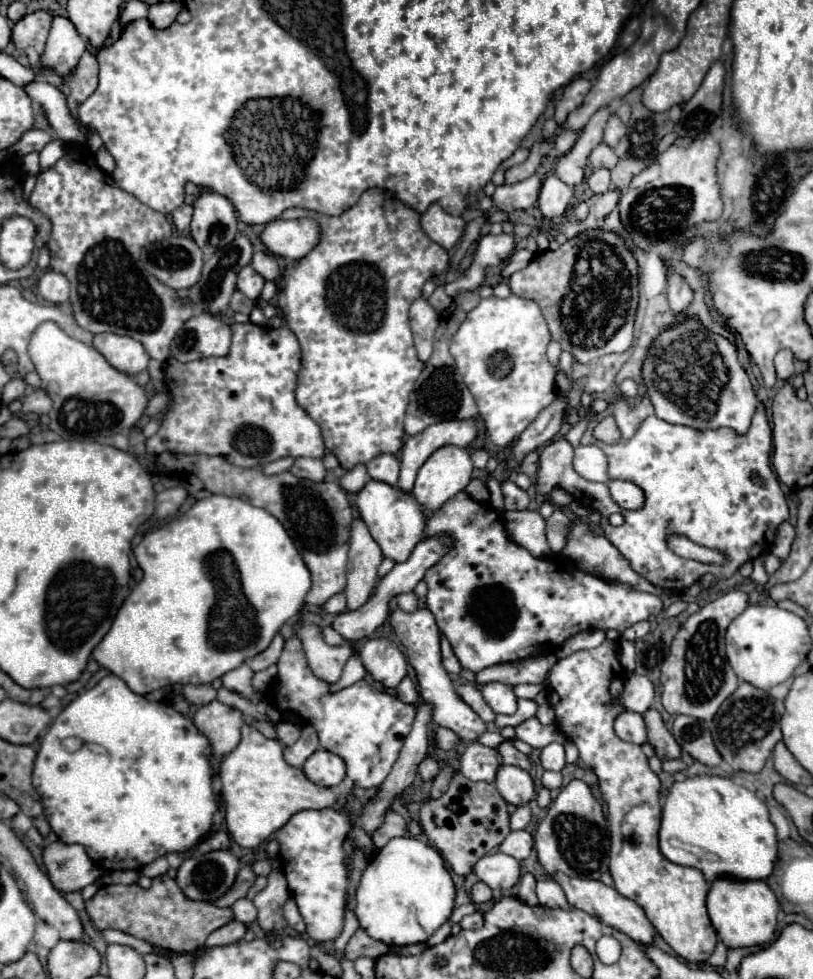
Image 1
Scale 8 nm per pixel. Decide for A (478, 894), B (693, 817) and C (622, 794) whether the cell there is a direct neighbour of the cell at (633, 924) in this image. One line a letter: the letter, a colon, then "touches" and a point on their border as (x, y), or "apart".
A: apart
B: apart
C: touches (639, 905)

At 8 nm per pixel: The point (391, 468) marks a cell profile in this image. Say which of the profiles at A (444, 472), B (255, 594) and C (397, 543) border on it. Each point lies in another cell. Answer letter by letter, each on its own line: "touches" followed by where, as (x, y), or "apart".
A: apart
B: apart
C: touches (383, 482)

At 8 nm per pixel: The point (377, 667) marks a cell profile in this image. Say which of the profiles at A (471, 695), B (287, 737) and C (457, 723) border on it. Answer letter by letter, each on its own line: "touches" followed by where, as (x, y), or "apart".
A: apart
B: apart
C: touches (403, 654)

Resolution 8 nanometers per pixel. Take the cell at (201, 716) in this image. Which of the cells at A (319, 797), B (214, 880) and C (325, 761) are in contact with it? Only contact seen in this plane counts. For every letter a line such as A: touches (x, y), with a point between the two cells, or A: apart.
A: touches (238, 743)
B: apart
C: apart

